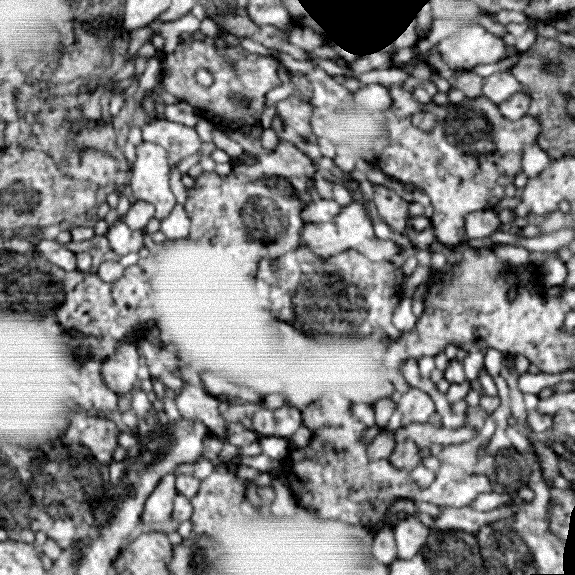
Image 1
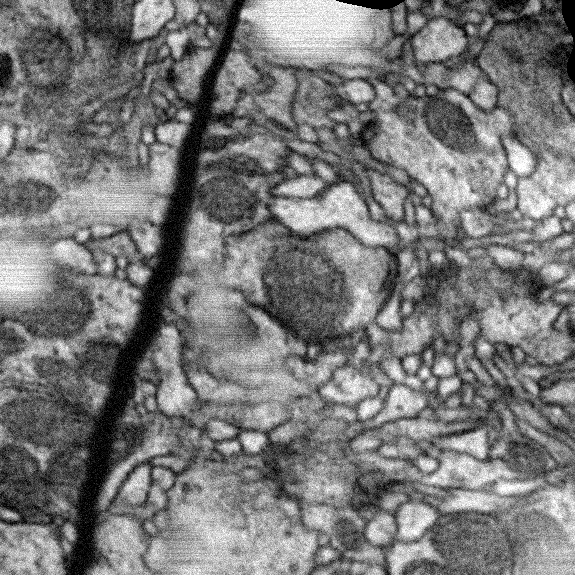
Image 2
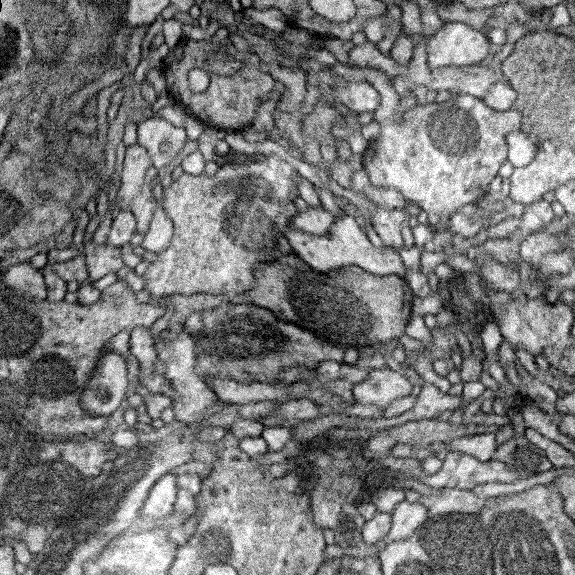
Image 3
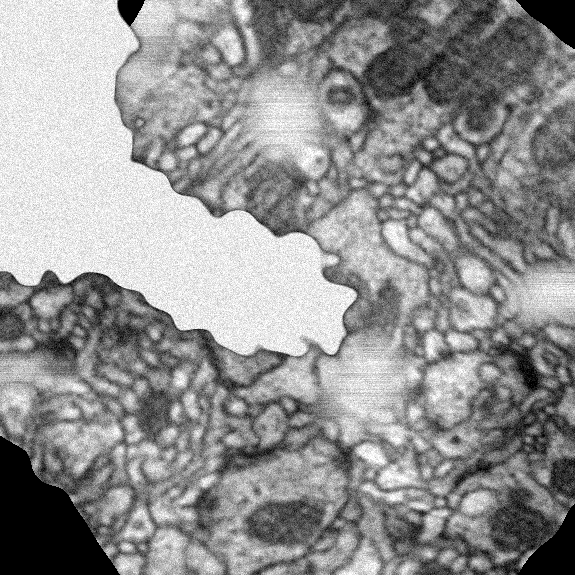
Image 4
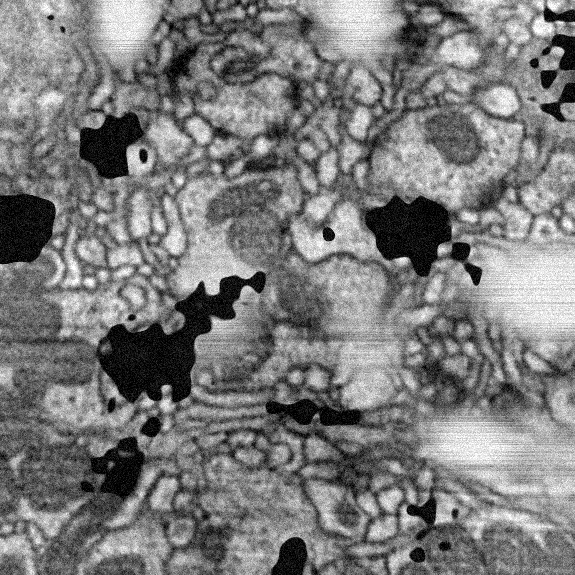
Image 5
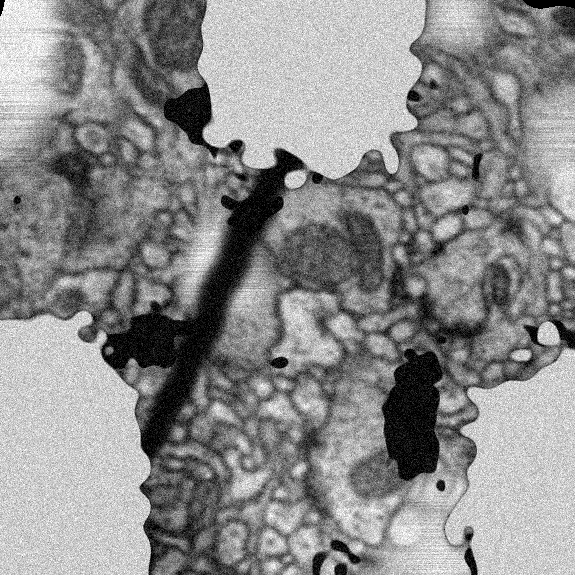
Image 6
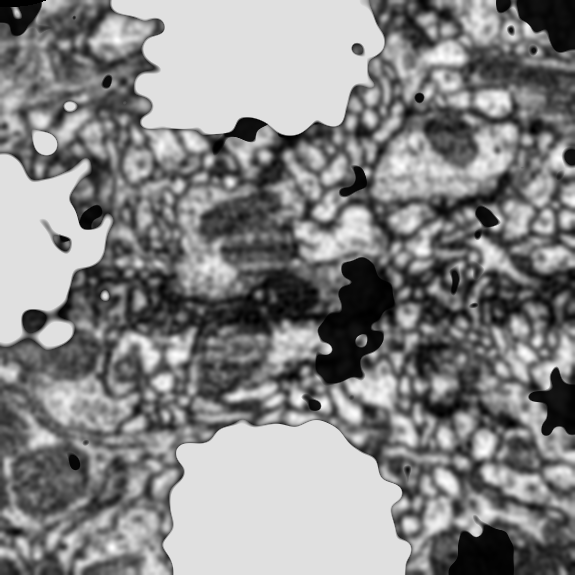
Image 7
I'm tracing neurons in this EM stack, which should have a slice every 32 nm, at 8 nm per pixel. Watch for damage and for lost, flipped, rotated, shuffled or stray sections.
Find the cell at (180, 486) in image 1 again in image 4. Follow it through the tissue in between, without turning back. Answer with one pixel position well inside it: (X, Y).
(218, 71)

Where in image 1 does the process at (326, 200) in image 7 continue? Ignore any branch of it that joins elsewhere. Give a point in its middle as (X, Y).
(321, 211)

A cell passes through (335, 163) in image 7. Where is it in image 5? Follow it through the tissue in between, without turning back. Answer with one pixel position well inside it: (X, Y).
(327, 168)

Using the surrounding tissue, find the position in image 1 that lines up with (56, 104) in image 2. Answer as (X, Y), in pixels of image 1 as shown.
(44, 94)

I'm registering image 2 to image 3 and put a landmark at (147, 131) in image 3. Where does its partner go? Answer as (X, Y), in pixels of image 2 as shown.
(167, 132)

